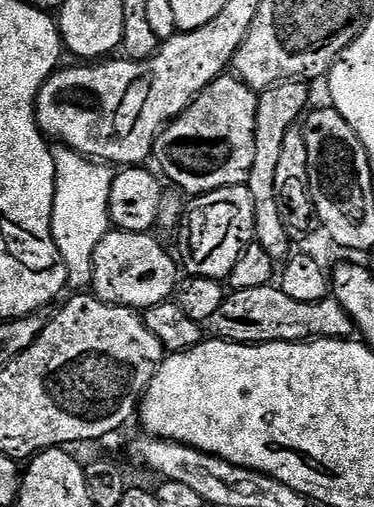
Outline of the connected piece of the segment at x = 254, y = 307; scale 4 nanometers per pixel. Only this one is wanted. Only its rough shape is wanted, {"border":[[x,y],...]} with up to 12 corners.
{"border":[[278,285],[228,293],[206,329],[223,342],[350,339],[333,296]]}

